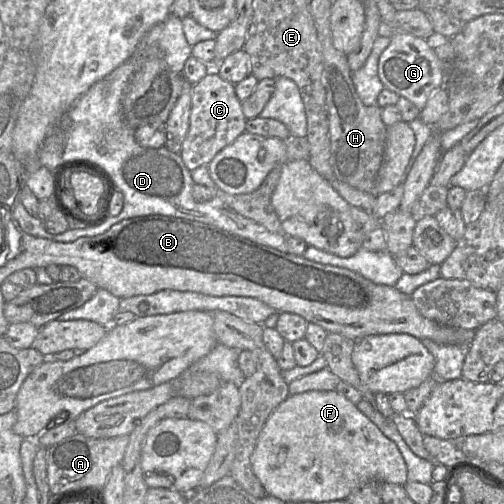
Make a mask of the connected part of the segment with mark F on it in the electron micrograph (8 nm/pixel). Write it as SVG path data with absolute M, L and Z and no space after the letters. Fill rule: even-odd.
M310 390L289 395L264 424L251 457L251 464L267 495L283 502L345 500L354 490L371 481L402 486L407 483L406 464L396 444L361 413L355 404L336 390Z

